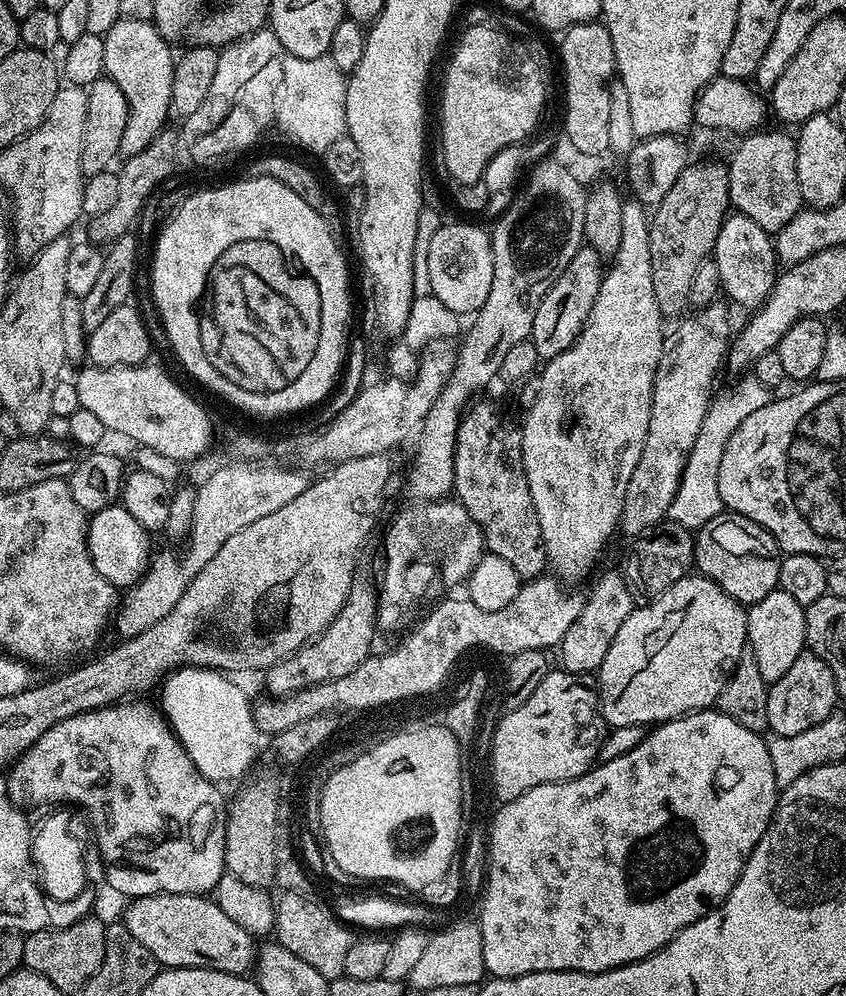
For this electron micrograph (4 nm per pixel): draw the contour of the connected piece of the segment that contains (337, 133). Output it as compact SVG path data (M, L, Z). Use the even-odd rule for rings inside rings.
M285 55L282 66L282 82L280 93L276 95L275 127L280 127L296 144L301 144L308 152L323 154L330 142L338 142L340 136L345 135L348 123L346 122L346 74L334 66L328 55L318 58L298 58Z

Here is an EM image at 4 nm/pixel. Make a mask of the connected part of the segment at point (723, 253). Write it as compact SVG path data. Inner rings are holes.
M733 211L725 216L722 230L718 230L716 245L711 254L718 266L718 278L723 295L729 296L740 308L755 310L764 305L764 299L772 293L778 275L778 257L773 237L758 222Z

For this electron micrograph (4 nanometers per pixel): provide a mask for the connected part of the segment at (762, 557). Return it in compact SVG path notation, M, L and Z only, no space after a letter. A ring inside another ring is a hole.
M725 510L703 524L694 537L695 571L722 586L730 598L751 606L766 598L766 594L777 591L782 550L776 545L776 539L758 526L758 522Z

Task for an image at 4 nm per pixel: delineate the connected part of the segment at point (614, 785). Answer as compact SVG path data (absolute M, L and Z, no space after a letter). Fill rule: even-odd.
M701 710L701 711L698 711L698 712L689 712L689 713L687 713L687 714L685 714L685 715L682 715L682 716L677 716L677 717L676 717L676 719L674 719L674 720L665 720L665 721L664 721L664 723L662 723L662 724L658 724L658 725L655 725L655 727L653 727L653 728L652 728L652 729L651 729L651 731L649 731L649 732L648 732L648 733L647 733L647 735L645 735L645 738L644 738L644 740L643 740L643 741L642 741L642 742L638 742L638 746L634 746L634 750L630 750L630 754L622 754L622 758L614 758L614 759L613 759L613 760L611 760L611 761L610 761L610 762L606 762L606 763L605 763L605 764L601 764L601 763L597 763L597 764L596 764L596 765L595 765L595 766L593 766L593 767L591 767L591 768L589 768L589 769L588 769L588 771L586 771L586 772L584 772L584 773L583 773L583 774L581 774L581 776L579 776L579 777L578 777L578 778L574 778L574 779L573 779L573 780L563 780L563 781L562 781L562 782L554 782L554 783L553 783L553 784L539 784L539 785L538 785L538 786L534 786L534 790L526 790L526 794L522 794L522 795L521 795L521 796L519 796L519 797L518 797L518 798L514 798L514 799L513 799L513 800L509 800L509 801L507 801L507 802L504 802L504 803L501 803L501 804L500 804L500 805L499 805L499 807L497 807L497 808L496 808L496 809L495 809L495 812L494 812L494 815L493 815L493 816L492 816L492 817L491 817L491 821L490 821L490 831L489 831L489 832L488 832L488 833L487 833L487 858L488 858L488 885L487 885L487 886L486 886L486 903L484 903L484 905L483 905L483 906L481 906L481 908L479 908L479 909L478 909L478 916L480 916L480 917L478 917L478 923L479 923L479 925L480 925L480 929L481 929L481 930L482 930L482 958L483 958L483 959L484 959L484 970L485 970L485 973L487 973L487 975L488 975L488 976L489 976L489 977L492 977L492 978L495 978L495 979L498 979L498 980L505 980L505 979L506 979L506 978L510 978L510 977L511 977L511 976L525 976L525 975L526 975L526 974L534 974L534 973L535 973L535 972L609 972L609 970L610 970L610 969L612 969L612 968L621 968L621 967L622 967L622 966L626 966L626 965L627 965L627 964L633 964L633 963L634 963L634 962L638 962L638 961L639 961L639 960L641 960L641 959L642 959L642 958L646 958L646 957L647 957L647 956L652 956L652 955L654 955L654 953L656 953L656 951L657 951L657 950L659 950L659 948L661 948L661 947L662 947L662 946L666 946L666 945L667 945L667 944L668 944L668 943L670 943L670 942L671 942L671 941L672 941L672 939L674 939L674 938L675 938L675 936L677 936L677 934L678 934L678 933L680 933L680 932L681 932L681 931L682 931L682 930L683 930L683 929L684 929L684 928L685 928L685 927L686 927L686 926L690 926L690 922L698 922L698 918L702 918L702 917L703 917L703 916L704 916L704 915L705 915L705 914L706 914L706 913L708 913L708 912L709 912L709 910L711 910L711 908L716 908L716 907L718 907L718 905L720 905L720 903L722 903L722 901L723 901L723 900L725 900L725 898L726 898L726 897L728 897L728 895L729 895L729 894L730 894L730 890L731 890L731 889L732 889L732 888L733 888L733 887L734 887L734 885L735 885L735 884L736 884L736 883L737 883L737 882L738 882L738 878L739 878L739 877L740 877L740 875L741 875L741 874L742 874L742 870L743 870L743 869L744 869L744 867L745 867L745 866L746 866L746 862L747 862L747 861L748 861L748 859L749 859L749 858L750 858L750 854L751 854L751 853L752 853L752 851L753 851L753 850L754 850L754 846L755 846L755 845L756 845L756 843L757 843L757 842L758 842L758 838L762 838L762 834L766 834L766 830L767 830L767 829L768 829L768 824L769 824L769 822L770 822L770 821L771 821L771 820L772 820L772 815L773 815L773 814L775 814L775 812L776 812L776 805L777 805L777 803L778 803L778 789L777 789L777 786L776 786L776 779L775 779L775 778L774 778L774 766L770 766L770 754L769 754L769 753L768 753L768 751L767 751L767 750L766 750L766 746L765 746L765 745L764 745L764 736L763 736L763 735L761 735L761 733L758 733L758 732L755 732L755 731L754 731L754 730L746 730L746 726L738 726L738 722L734 722L734 718L730 718L730 717L729 717L729 716L727 716L727 715L726 715L726 714L722 714L722 713L721 713L721 712L720 712L720 711L718 711L718 710Z

